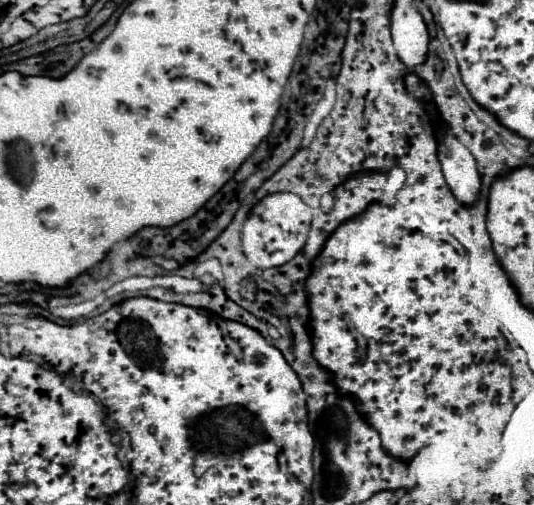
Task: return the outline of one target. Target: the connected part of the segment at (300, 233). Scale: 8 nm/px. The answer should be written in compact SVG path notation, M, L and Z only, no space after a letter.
M276 192L260 200L242 226L242 248L256 268L274 268L290 262L306 244L312 222L312 208L292 192Z

